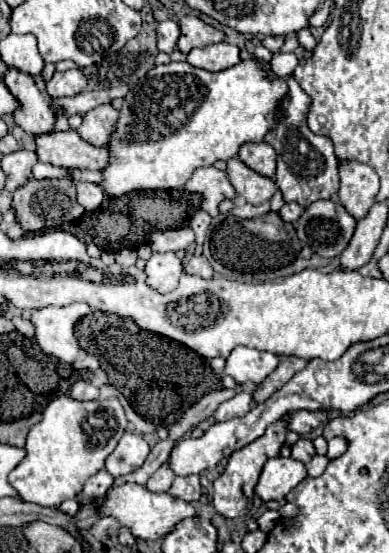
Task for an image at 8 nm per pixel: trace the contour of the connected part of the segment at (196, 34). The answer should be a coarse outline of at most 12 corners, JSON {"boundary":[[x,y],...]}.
{"boundary":[[196,16],[180,20],[178,50],[188,54],[224,34]]}

